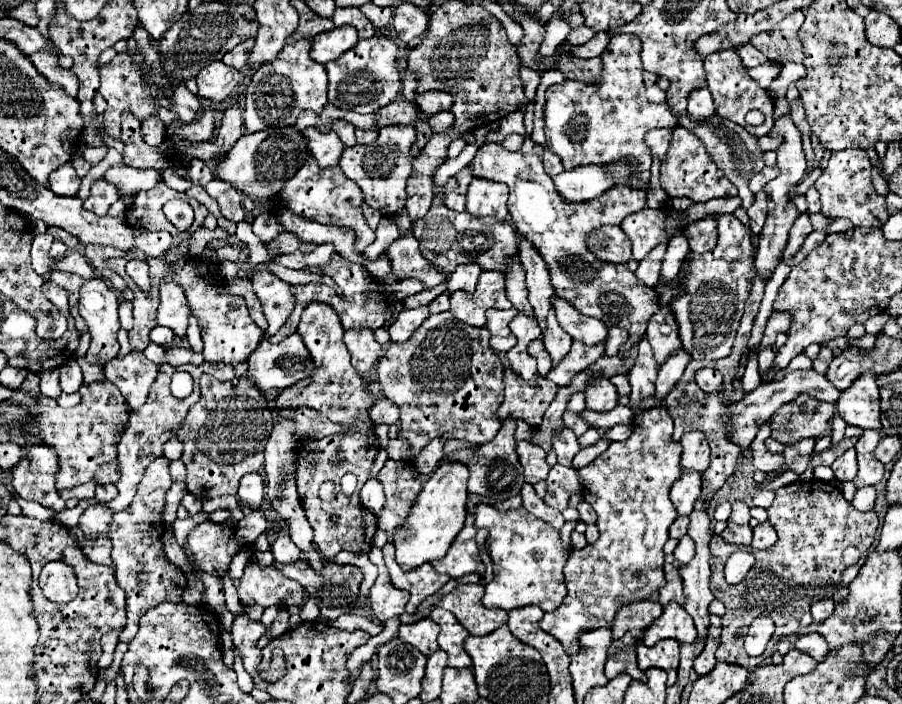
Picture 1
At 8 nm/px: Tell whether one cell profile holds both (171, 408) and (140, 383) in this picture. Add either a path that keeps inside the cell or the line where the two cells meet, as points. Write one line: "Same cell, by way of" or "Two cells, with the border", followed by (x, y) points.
Two cells, with the border (131, 411), (138, 410), (144, 403), (146, 403), (150, 392), (150, 387), (154, 384), (154, 381), (156, 380), (159, 365)

